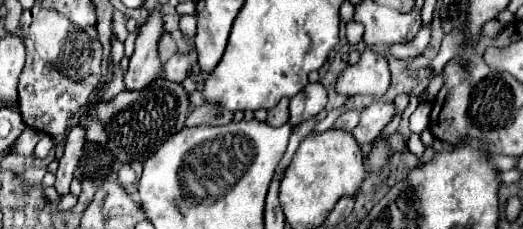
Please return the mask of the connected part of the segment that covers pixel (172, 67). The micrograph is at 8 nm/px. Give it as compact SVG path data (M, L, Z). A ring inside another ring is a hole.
M176 53L174 57L170 57L166 63L164 63L164 77L168 81L174 81L174 83L182 83L186 77L188 77L188 67L194 63L194 57L192 55L180 55Z

